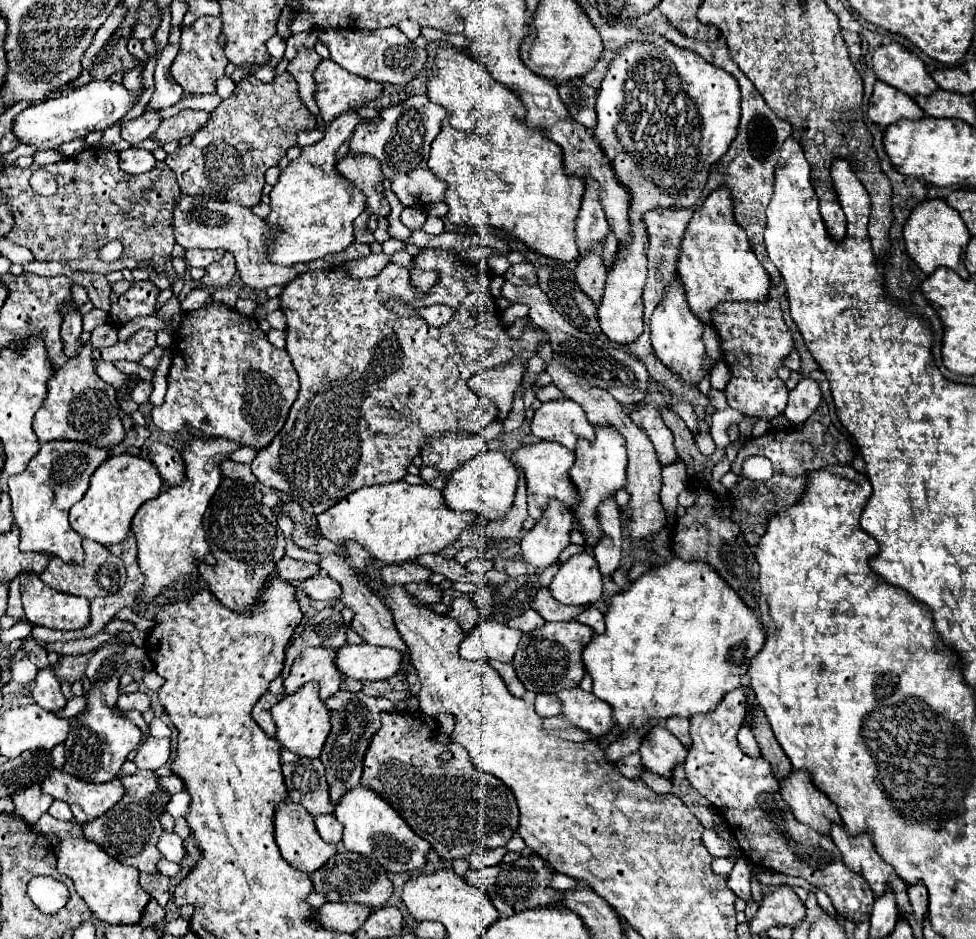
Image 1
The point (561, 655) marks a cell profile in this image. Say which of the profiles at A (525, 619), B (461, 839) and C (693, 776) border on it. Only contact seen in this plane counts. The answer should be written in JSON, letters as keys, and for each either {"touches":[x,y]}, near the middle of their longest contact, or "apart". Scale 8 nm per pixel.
{"A":{"touches":[534,629]},"B":"apart","C":"apart"}

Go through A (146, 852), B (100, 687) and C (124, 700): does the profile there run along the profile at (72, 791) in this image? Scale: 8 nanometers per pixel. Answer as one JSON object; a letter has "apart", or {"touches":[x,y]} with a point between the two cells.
{"A":{"touches":[109,807]},"B":{"touches":[84,780]},"C":"apart"}

